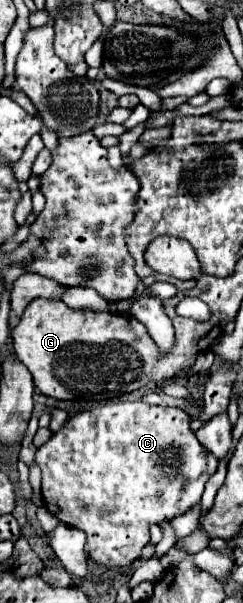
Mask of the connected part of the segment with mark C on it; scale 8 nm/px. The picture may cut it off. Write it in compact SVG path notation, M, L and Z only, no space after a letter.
M135 401L135 403L105 403L105 405L99 405L95 409L89 409L89 411L83 411L83 413L77 413L73 417L69 417L63 427L51 435L51 439L37 449L35 453L35 461L37 465L41 467L43 471L43 503L47 505L47 509L59 519L63 521L65 525L69 527L75 527L75 529L81 529L85 531L87 535L87 551L89 551L89 557L93 561L97 561L99 565L103 567L127 567L131 565L139 555L141 555L141 549L149 543L149 525L151 523L161 523L165 519L173 519L181 513L185 513L187 509L191 509L195 503L201 501L201 493L203 493L203 487L209 479L209 473L205 471L205 465L207 465L207 451L201 447L201 443L197 441L195 433L189 429L189 415L177 407L151 407L143 401Z

